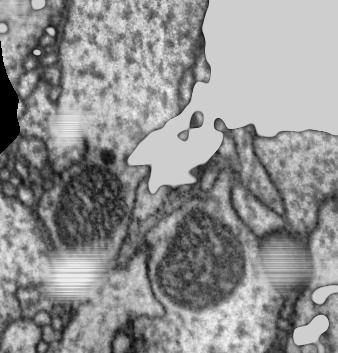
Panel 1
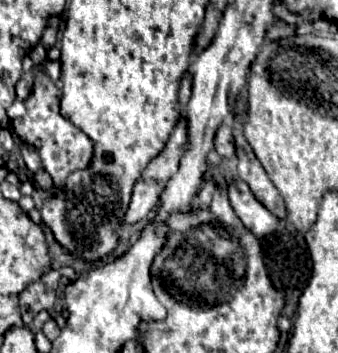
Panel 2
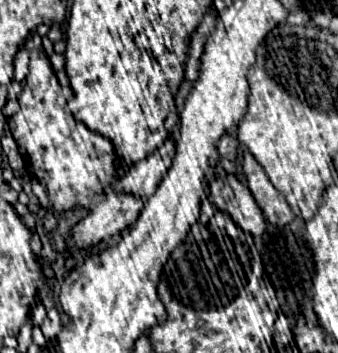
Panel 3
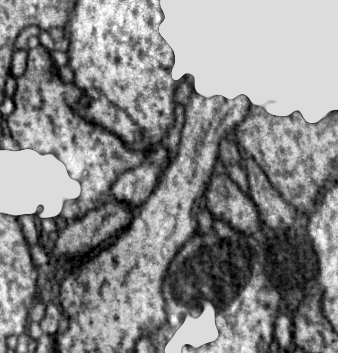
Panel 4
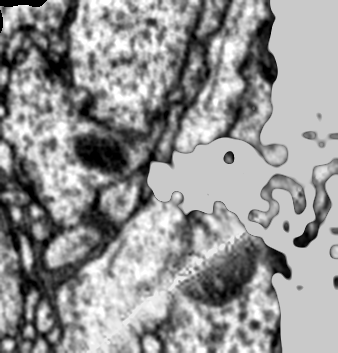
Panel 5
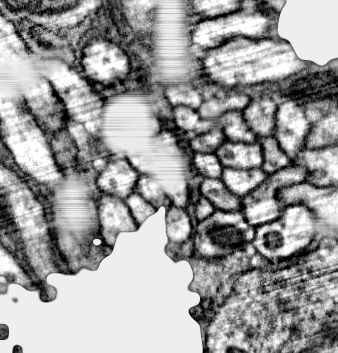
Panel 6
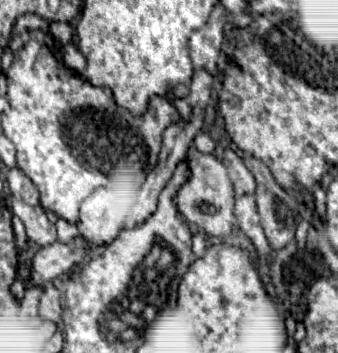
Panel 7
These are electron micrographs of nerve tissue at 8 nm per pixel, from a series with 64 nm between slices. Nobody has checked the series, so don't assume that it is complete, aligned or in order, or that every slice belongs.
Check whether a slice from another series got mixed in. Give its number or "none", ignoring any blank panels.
6

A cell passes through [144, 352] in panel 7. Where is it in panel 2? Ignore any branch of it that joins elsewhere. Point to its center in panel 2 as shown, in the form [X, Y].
[131, 352]

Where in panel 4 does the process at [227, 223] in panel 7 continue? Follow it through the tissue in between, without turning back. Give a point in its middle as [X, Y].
[225, 202]

